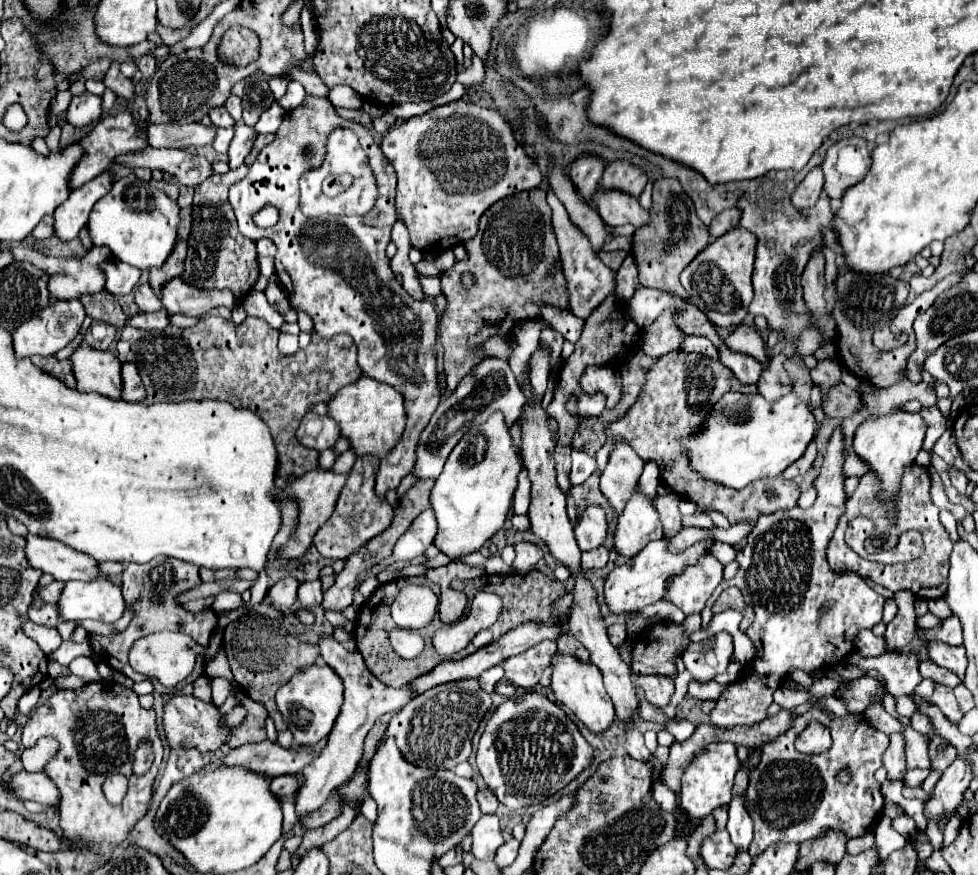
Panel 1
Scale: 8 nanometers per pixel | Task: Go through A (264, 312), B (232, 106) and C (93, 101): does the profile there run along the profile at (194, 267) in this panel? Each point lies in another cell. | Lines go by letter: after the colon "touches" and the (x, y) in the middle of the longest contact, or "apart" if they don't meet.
A: touches (246, 297)
B: apart
C: apart

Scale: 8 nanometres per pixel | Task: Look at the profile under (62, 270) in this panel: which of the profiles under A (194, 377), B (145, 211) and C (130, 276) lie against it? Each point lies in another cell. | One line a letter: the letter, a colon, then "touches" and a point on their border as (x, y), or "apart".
A: touches (90, 294)
B: touches (104, 247)
C: touches (103, 272)

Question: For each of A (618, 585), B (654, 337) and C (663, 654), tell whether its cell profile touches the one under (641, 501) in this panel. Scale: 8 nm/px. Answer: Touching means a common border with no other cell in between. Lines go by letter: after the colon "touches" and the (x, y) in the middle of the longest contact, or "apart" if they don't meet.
A: touches (645, 547)
B: apart
C: apart

